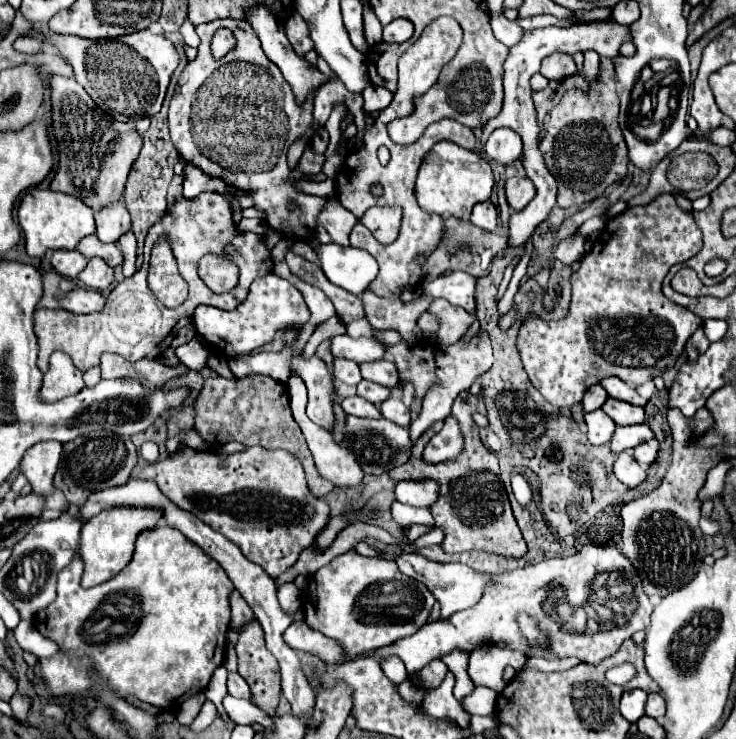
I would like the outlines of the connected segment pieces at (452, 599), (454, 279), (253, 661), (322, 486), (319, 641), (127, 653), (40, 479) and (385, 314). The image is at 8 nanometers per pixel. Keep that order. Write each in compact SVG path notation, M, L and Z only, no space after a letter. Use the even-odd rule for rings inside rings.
M398 555L396 563L404 575L424 583L430 589L430 593L436 597L436 601L442 607L442 611L440 611L442 619L450 617L456 611L470 609L472 605L476 605L480 601L480 597L484 595L486 585L492 581L490 573L474 571L472 567L462 565L462 563L436 563L436 561L422 557L422 555Z
M454 271L452 275L438 277L422 287L422 295L430 295L432 299L444 297L454 305L464 307L470 315L476 317L476 281L464 271Z
M258 621L246 625L236 643L238 673L250 685L254 695L252 703L264 713L276 715L276 703L280 695L280 669L276 657L264 647L264 631Z
M250 375L244 379L224 379L214 377L206 379L202 391L194 399L194 431L212 445L224 445L226 441L238 441L246 447L260 445L266 449L284 449L300 459L304 465L308 489L314 497L324 497L332 491L332 483L324 481L312 461L312 453L308 453L308 445L304 441L304 435L300 433L300 427L296 425L292 411L290 411L290 399L286 393L286 387L266 375Z
M304 621L292 623L284 631L284 643L296 651L316 653L322 659L326 659L328 665L340 665L340 649L334 639L324 637L322 633L312 631Z
M156 527L140 533L136 539L136 549L132 561L122 569L114 579L94 587L94 589L82 589L80 577L82 577L84 565L80 557L76 555L74 561L58 573L58 597L56 601L40 611L34 619L36 629L56 641L60 645L60 655L42 659L42 675L44 683L48 687L50 695L74 695L74 693L90 693L92 685L88 681L90 667L96 667L104 679L112 685L114 691L118 691L120 697L136 695L140 701L152 703L156 707L162 707L164 711L176 711L184 699L200 693L206 689L212 673L216 667L222 665L224 661L224 651L226 651L226 631L230 625L230 601L228 597L232 595L232 581L228 581L228 575L224 569L208 557L198 545L194 545L188 537L184 537L178 529L172 527ZM114 591L128 591L136 593L140 597L142 605L142 619L140 625L133 633L123 635L124 637L112 637L104 641L104 645L88 645L84 637L80 637L80 625L92 617L106 595Z
M40 441L36 447L24 453L20 471L28 477L32 485L32 493L46 499L54 491L52 479L58 469L60 453L62 453L60 441Z
M370 289L362 293L362 305L366 311L366 319L378 331L394 329L402 339L416 343L422 339L422 331L416 327L416 319L422 311L430 307L432 299L420 297L420 301L403 303L401 300L391 300L376 296Z

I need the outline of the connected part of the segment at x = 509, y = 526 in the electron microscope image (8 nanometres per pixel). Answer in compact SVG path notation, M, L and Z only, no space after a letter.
M470 391L458 393L458 397L454 399L454 405L452 405L452 415L460 421L464 441L466 441L464 453L458 459L446 461L440 465L428 465L422 461L424 445L430 441L432 434L437 434L443 428L443 421L438 421L414 443L412 457L404 465L392 469L388 475L396 483L398 481L424 481L424 479L432 479L438 483L438 487L440 487L438 499L428 509L434 515L434 525L444 531L444 541L440 543L440 547L446 553L486 551L486 553L496 553L502 557L520 559L526 555L528 547L526 547L526 541L520 533L520 527L512 515L512 507L510 507L504 483L500 479L498 459L482 443L480 433L478 433L480 427L472 419L474 413L486 415L484 401L476 395L472 395Z

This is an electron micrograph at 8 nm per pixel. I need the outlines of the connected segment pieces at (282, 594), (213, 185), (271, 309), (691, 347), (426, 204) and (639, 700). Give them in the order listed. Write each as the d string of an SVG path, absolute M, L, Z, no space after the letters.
M284 583L278 587L278 601L286 613L296 613L300 609L300 589L294 583Z
M188 165L186 171L184 171L184 197L186 197L186 199L194 199L196 195L200 195L200 193L204 193L204 191L216 191L216 193L231 197L247 195L245 191L228 187L226 183L222 183L222 181L218 181L218 179L212 179L212 177L200 173L196 167Z
M268 273L252 281L248 297L234 309L222 311L210 305L200 305L194 311L194 327L200 339L206 343L210 353L230 357L242 357L254 349L270 343L276 333L286 333L290 329L302 329L310 321L310 309L304 301L304 295L288 281L276 273Z
M702 327L688 339L688 343L686 343L686 353L688 353L688 357L690 357L690 363L696 363L698 361L698 357L706 351L710 347L710 341L704 337L704 331L702 331Z
M440 141L432 147L432 151L428 151L428 155L422 161L416 179L416 199L426 213L470 219L472 207L480 201L490 199L492 187L494 187L494 177L490 163L486 159L452 141Z
M632 689L632 691L624 691L622 699L620 699L620 713L626 721L636 723L642 715L644 715L644 703L646 703L646 691L640 689Z

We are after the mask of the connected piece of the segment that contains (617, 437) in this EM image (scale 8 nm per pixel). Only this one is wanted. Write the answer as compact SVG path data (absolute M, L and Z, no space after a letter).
M644 423L630 425L630 427L616 427L612 441L610 441L610 449L614 453L620 453L624 449L634 449L636 445L640 445L640 443L652 439L652 437L654 437L654 433Z

